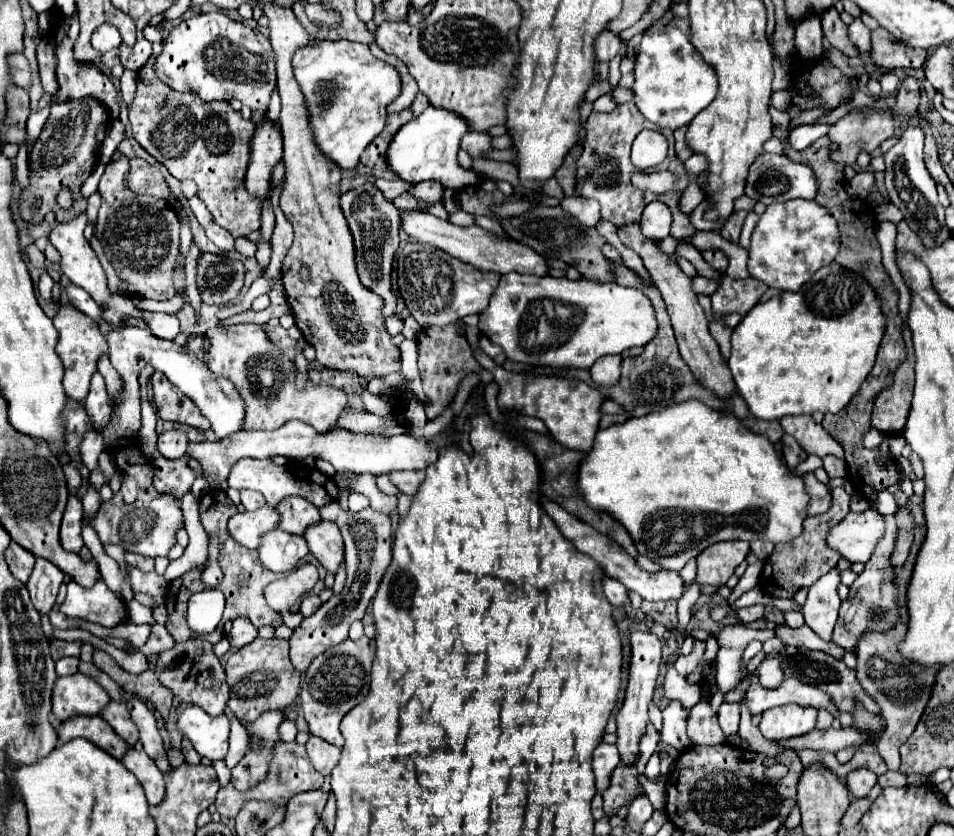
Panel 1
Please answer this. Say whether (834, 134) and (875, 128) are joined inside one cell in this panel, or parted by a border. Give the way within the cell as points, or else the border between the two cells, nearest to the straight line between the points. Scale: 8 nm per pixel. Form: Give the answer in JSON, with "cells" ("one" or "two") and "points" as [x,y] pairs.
{"cells":"one","points":[[855,130]]}

